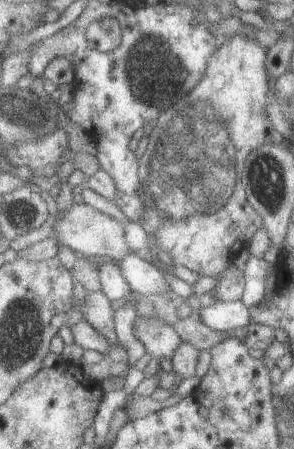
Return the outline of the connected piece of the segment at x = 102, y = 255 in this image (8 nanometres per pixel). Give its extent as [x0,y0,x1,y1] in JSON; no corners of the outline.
[51,203,133,262]

